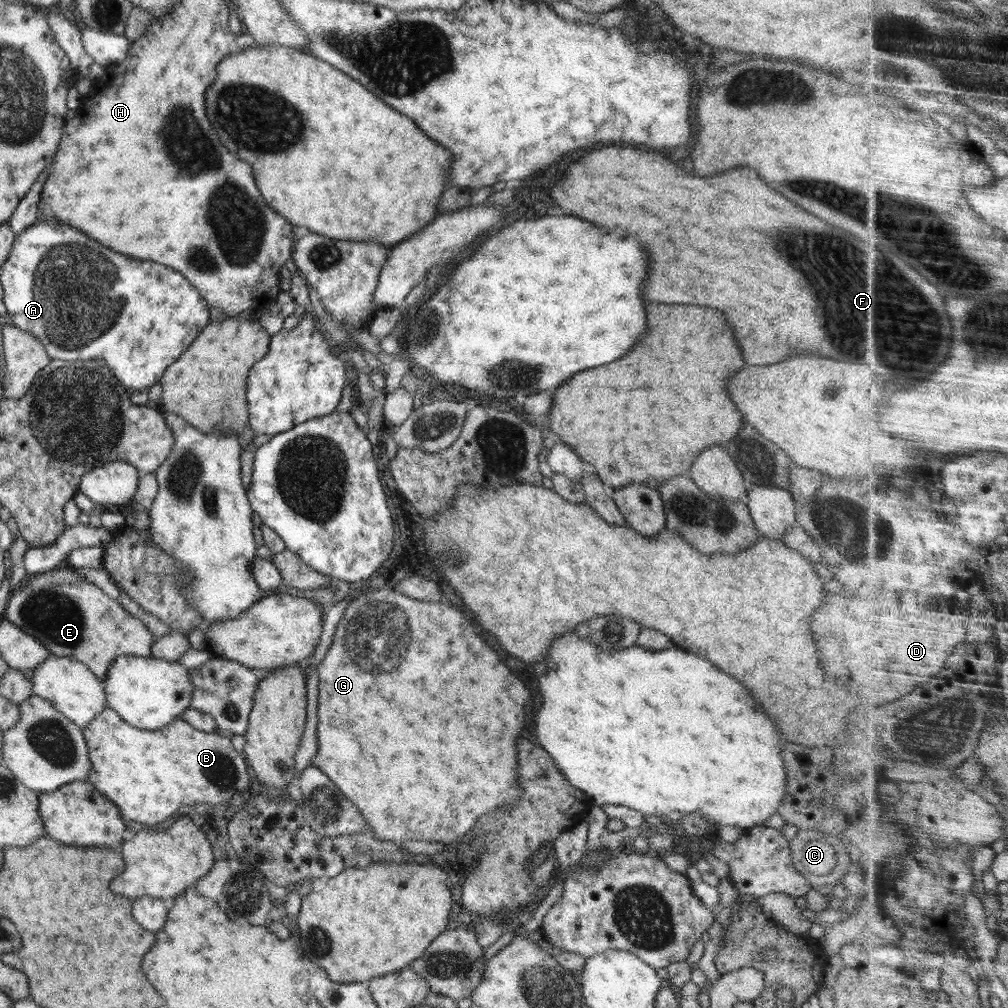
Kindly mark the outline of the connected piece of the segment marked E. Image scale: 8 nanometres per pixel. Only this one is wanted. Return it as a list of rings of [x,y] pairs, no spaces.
[[[67,565],[48,572],[36,573],[32,580],[25,580],[24,585],[8,597],[2,618],[39,640],[52,655],[72,658],[83,663],[100,680],[105,679],[110,664],[116,662],[116,658],[120,656],[152,657],[151,646],[155,636],[148,631],[142,620],[128,613],[121,603],[112,600],[95,584],[86,579],[82,580]]]

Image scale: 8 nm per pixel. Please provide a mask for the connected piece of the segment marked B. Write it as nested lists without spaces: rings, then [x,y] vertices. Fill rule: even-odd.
[[[106,707],[81,731],[89,746],[91,762],[87,781],[120,809],[125,821],[135,820],[152,826],[172,818],[180,806],[208,804],[218,807],[230,802],[236,793],[246,796],[250,793],[253,779],[250,766],[247,759],[236,752],[231,740],[216,732],[192,728],[192,725],[181,718],[158,730],[144,730],[128,724],[115,710]]]

